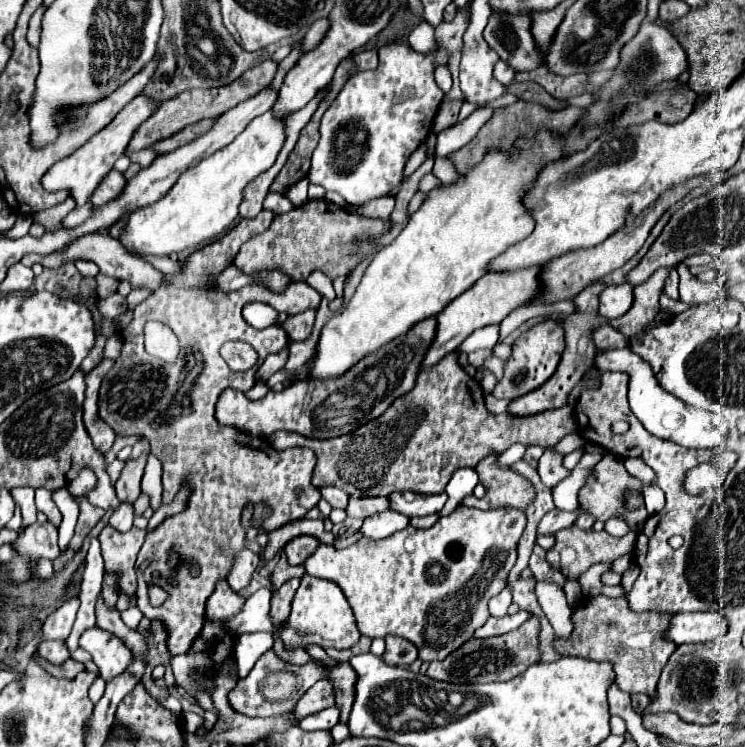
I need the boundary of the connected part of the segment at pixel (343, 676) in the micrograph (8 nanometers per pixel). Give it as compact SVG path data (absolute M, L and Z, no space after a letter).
M342 663L330 671L330 681L334 683L334 691L336 691L336 703L338 707L342 707L342 723L348 721L350 717L350 709L354 703L354 695L356 695L356 681L358 675L356 671L350 667L350 663Z

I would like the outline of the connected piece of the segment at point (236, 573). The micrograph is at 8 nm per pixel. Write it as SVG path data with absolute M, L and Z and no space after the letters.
M242 549L236 557L234 557L234 563L232 563L232 569L230 569L230 577L228 577L228 583L234 587L234 591L240 591L254 573L259 564L259 555L254 554L250 549Z

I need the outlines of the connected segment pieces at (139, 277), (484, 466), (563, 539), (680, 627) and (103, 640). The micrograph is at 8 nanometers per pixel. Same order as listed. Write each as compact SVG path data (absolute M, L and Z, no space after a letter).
M86 235L82 239L76 239L76 243L70 243L70 247L62 253L54 253L54 255L26 255L22 259L22 263L26 267L32 267L34 263L40 263L42 267L50 267L50 269L56 269L60 267L62 263L76 263L76 261L92 261L100 267L100 273L102 275L108 275L108 277L114 277L118 281L126 279L132 283L132 287L148 287L148 289L156 289L164 279L162 279L162 273L156 271L150 263L146 263L144 259L138 259L138 257L132 257L126 253L126 249L122 249L122 243L112 239L110 235Z
M490 455L490 459L482 459L476 471L480 475L480 483L486 487L486 495L482 499L464 499L464 505L478 509L510 505L522 509L526 507L526 503L532 503L534 489L530 481L510 471L510 467L496 467L494 455Z
M568 527L568 529L562 529L558 533L554 533L554 547L548 549L546 553L546 559L550 565L558 567L568 579L578 579L590 565L594 563L602 563L602 561L608 561L612 563L614 559L618 559L620 555L624 553L630 553L634 549L634 541L636 537L622 537L622 539L616 539L616 537L610 537L608 533L600 533L600 531L584 531L580 527Z
M718 611L706 613L676 613L672 625L666 631L666 639L676 645L682 643L706 643L728 631L728 621Z
M98 627L88 629L80 637L80 647L92 655L94 663L98 665L100 677L106 683L122 675L128 665L132 665L132 651L124 645L124 641Z

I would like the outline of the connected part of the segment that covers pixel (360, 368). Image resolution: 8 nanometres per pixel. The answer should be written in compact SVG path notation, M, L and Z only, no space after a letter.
M436 317L418 321L408 333L392 339L376 353L366 355L340 377L296 381L284 391L270 391L258 401L246 399L240 391L226 389L218 401L216 419L256 437L270 437L278 429L300 433L310 439L332 439L352 433L362 423L380 417L394 399L414 387L416 375L422 371L422 361L436 339L436 325Z

